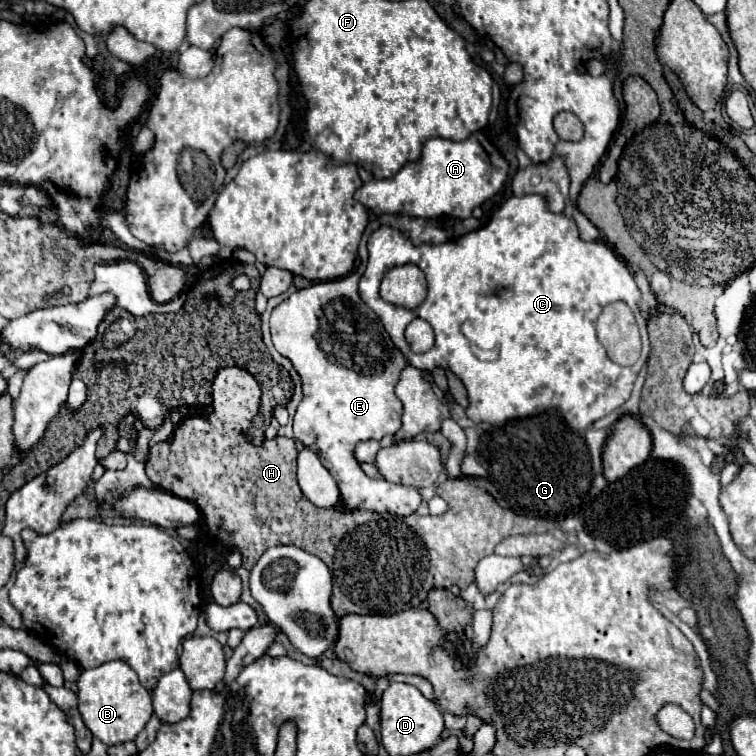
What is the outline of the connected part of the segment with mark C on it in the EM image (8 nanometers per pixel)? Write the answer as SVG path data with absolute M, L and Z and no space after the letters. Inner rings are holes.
M540 195L510 197L492 215L490 223L442 245L416 247L404 233L392 227L380 227L368 239L368 253L368 267L360 279L362 301L378 315L396 347L408 357L414 367L432 371L436 365L440 365L452 369L462 379L470 399L466 413L474 421L500 425L510 419L530 417L546 409L554 409L566 419L570 427L574 427L576 431L584 431L594 421L606 417L628 401L636 379L634 372L644 366L650 353L646 319L642 317L638 307L640 291L626 265L604 243L582 241L576 223L562 213L548 213L548 205ZM406 263L414 263L416 267L420 267L428 279L428 297L416 311L394 307L378 295L382 277L392 267ZM614 301L624 301L630 309L636 309L636 321L642 341L641 356L636 368L612 363L606 357L604 347L596 339L596 319L602 309ZM416 315L428 321L436 335L434 349L426 353L414 353L404 339L404 329L412 319L416 319ZM472 345L478 345L480 349L498 347L500 357L496 361L480 361L470 351Z

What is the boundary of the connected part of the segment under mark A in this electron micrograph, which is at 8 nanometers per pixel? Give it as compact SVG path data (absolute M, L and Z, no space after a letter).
M476 135L464 141L432 137L424 143L418 161L404 165L390 179L372 179L356 191L356 201L376 213L404 213L410 217L438 219L442 215L468 219L472 209L496 195L508 177L508 161L500 157L496 167L490 163L486 147Z

